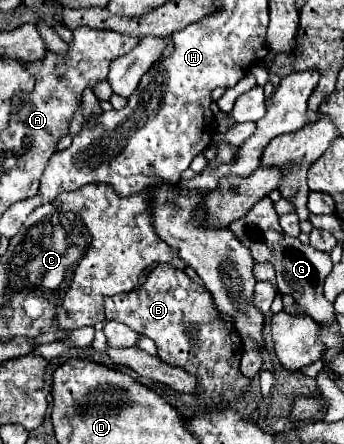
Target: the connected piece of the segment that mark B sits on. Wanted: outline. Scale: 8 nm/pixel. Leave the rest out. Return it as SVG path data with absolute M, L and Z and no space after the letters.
M157 265L141 289L105 297L105 321L125 323L133 331L155 341L159 357L199 377L199 395L209 403L227 405L249 389L249 379L239 371L243 343L233 325L225 325L209 297L209 291L197 285L185 271Z

